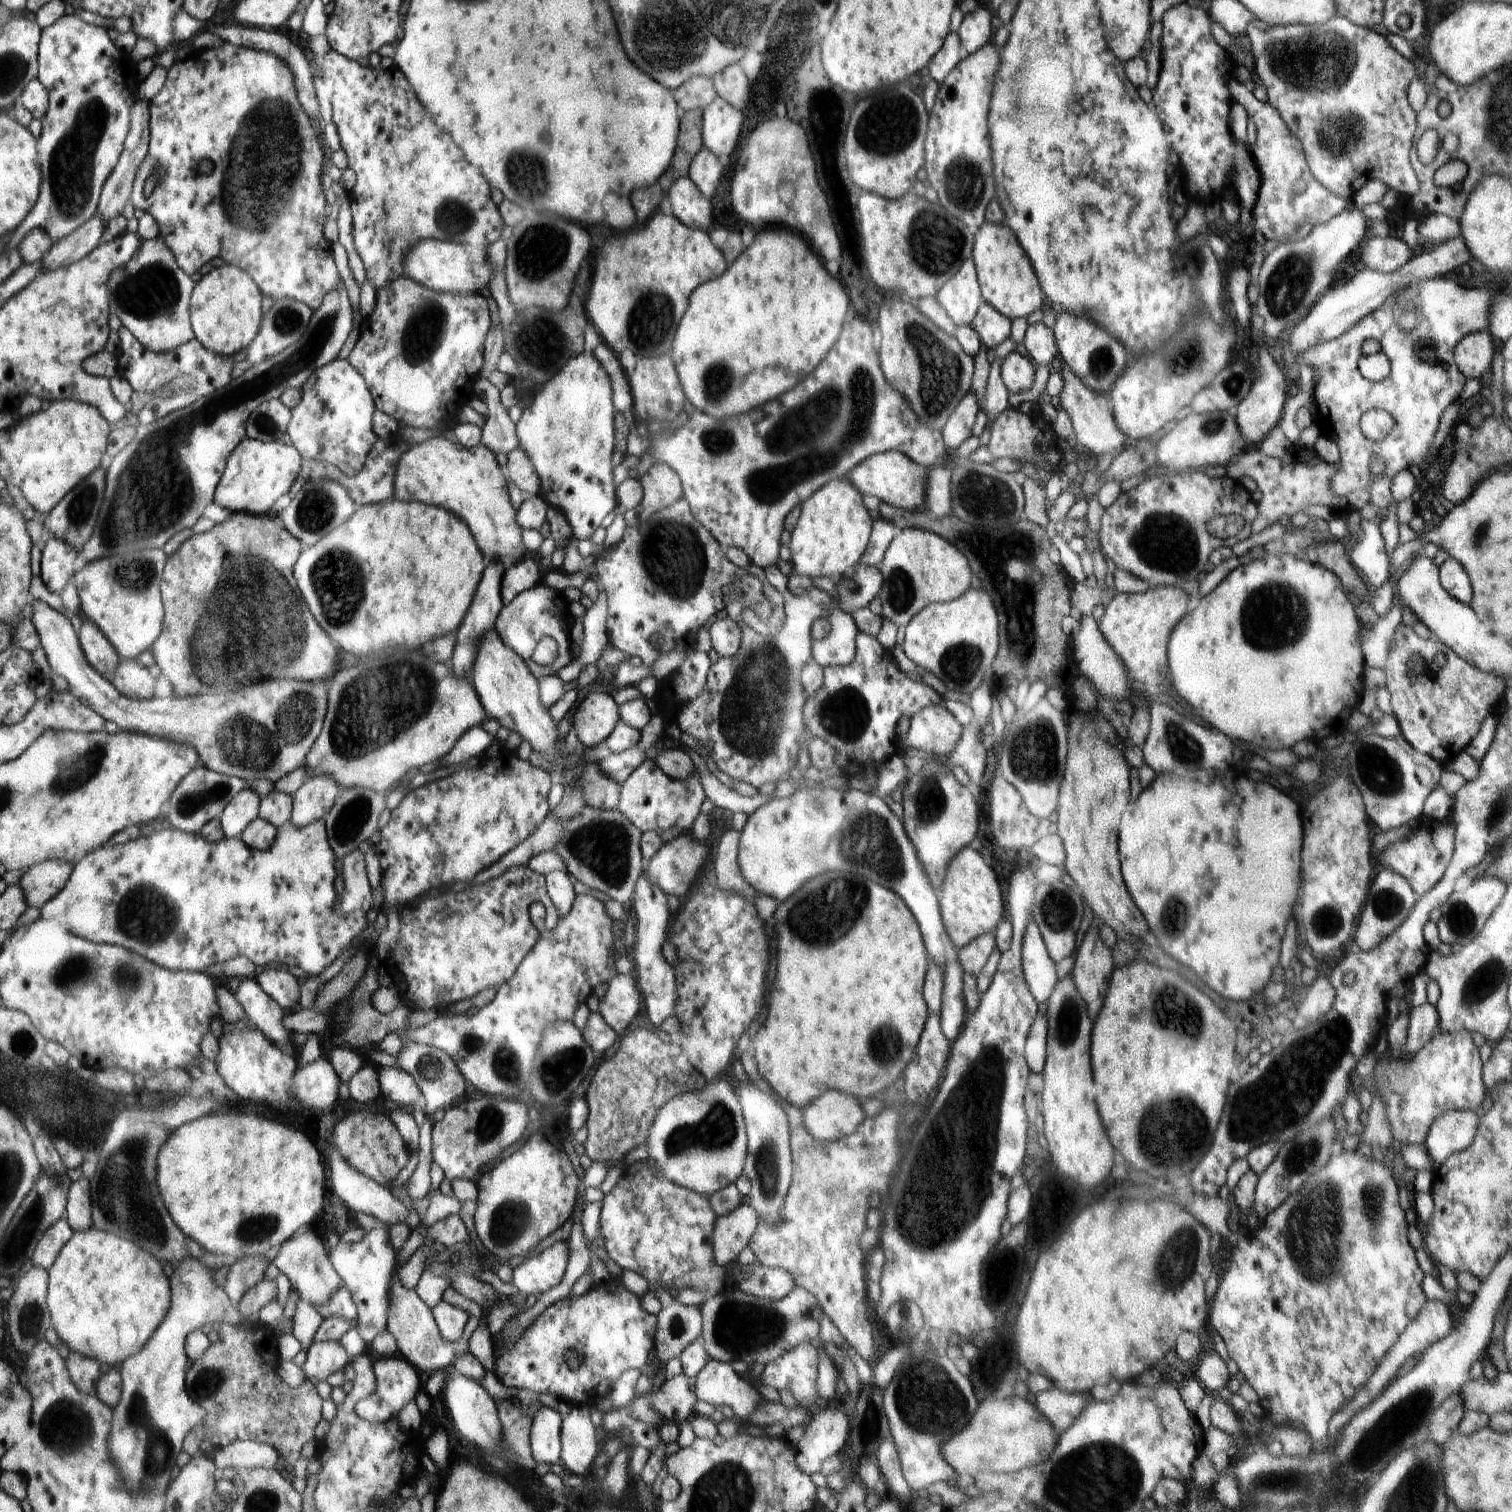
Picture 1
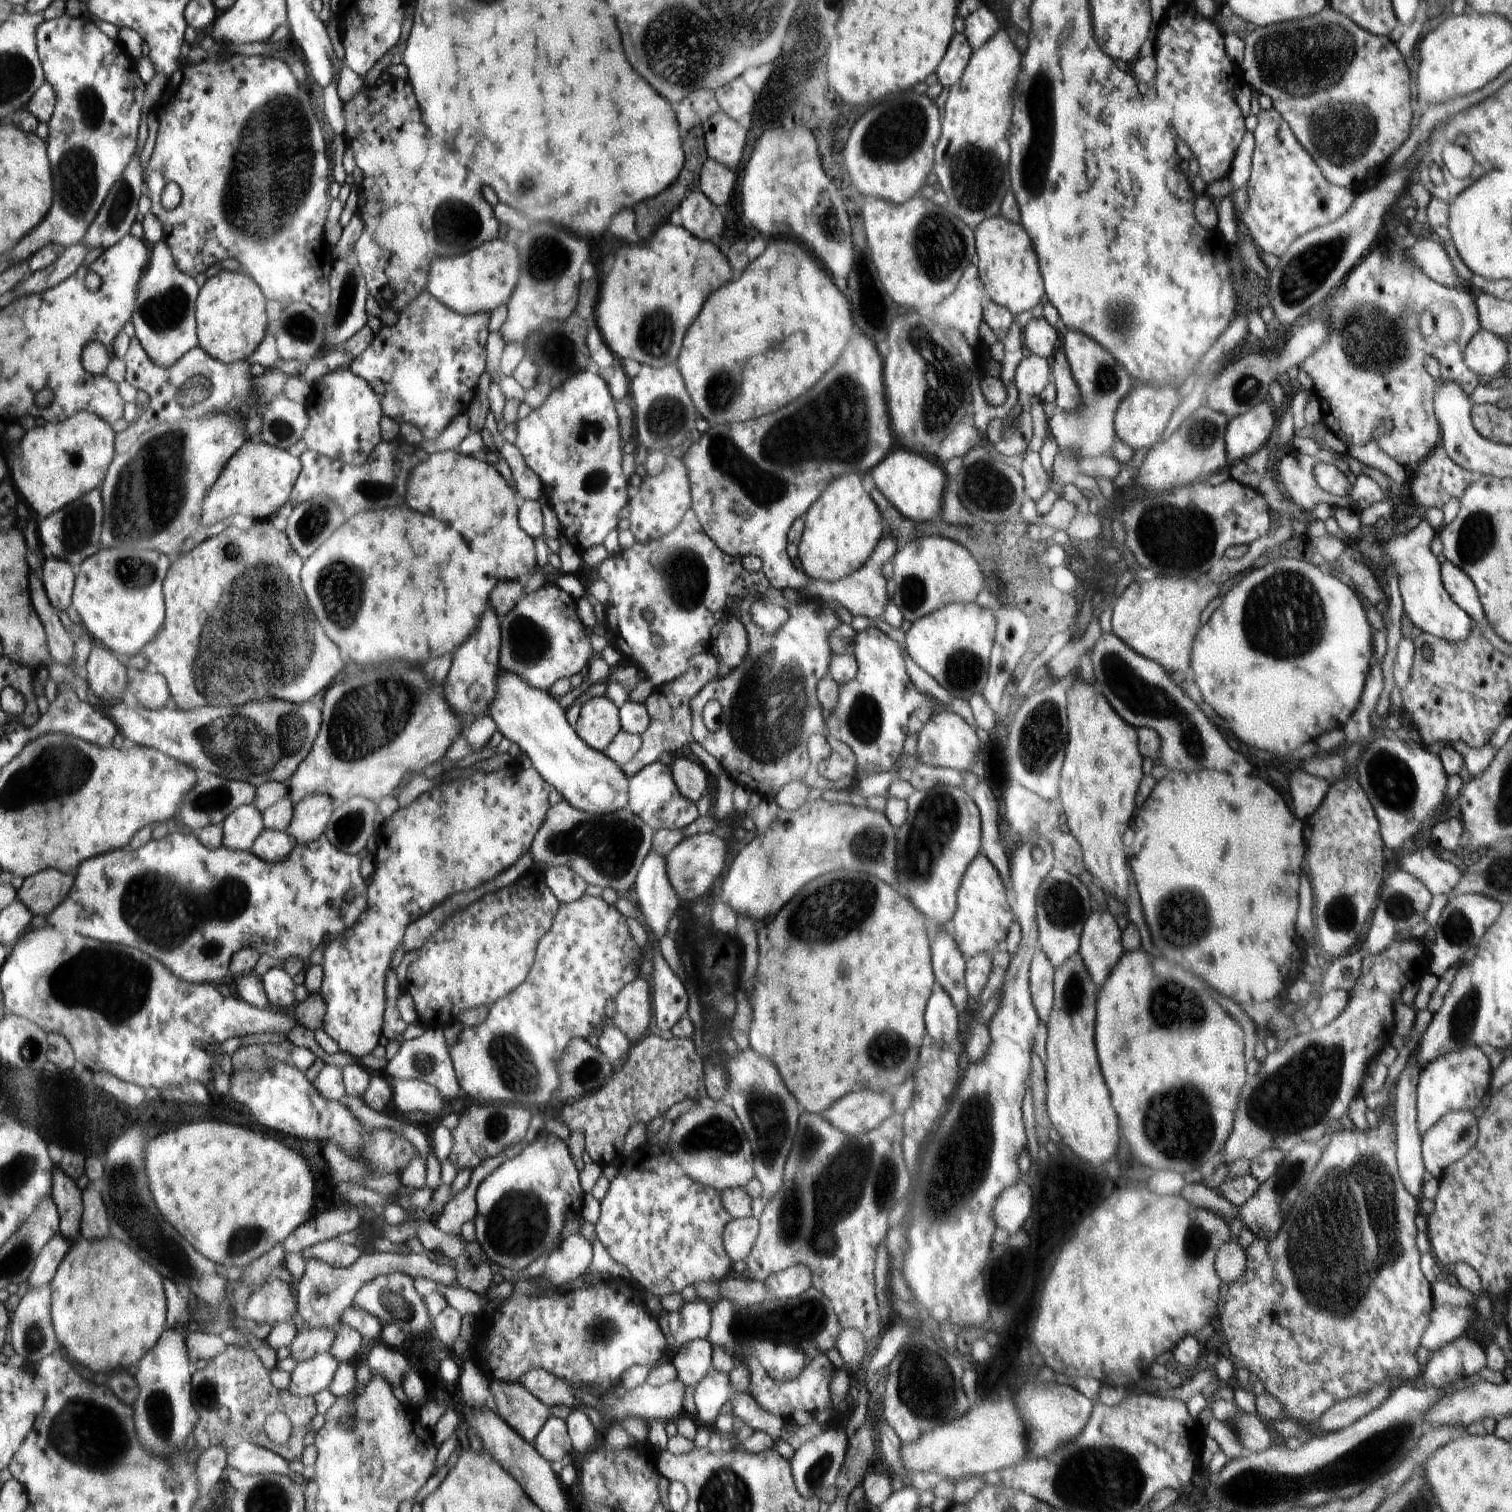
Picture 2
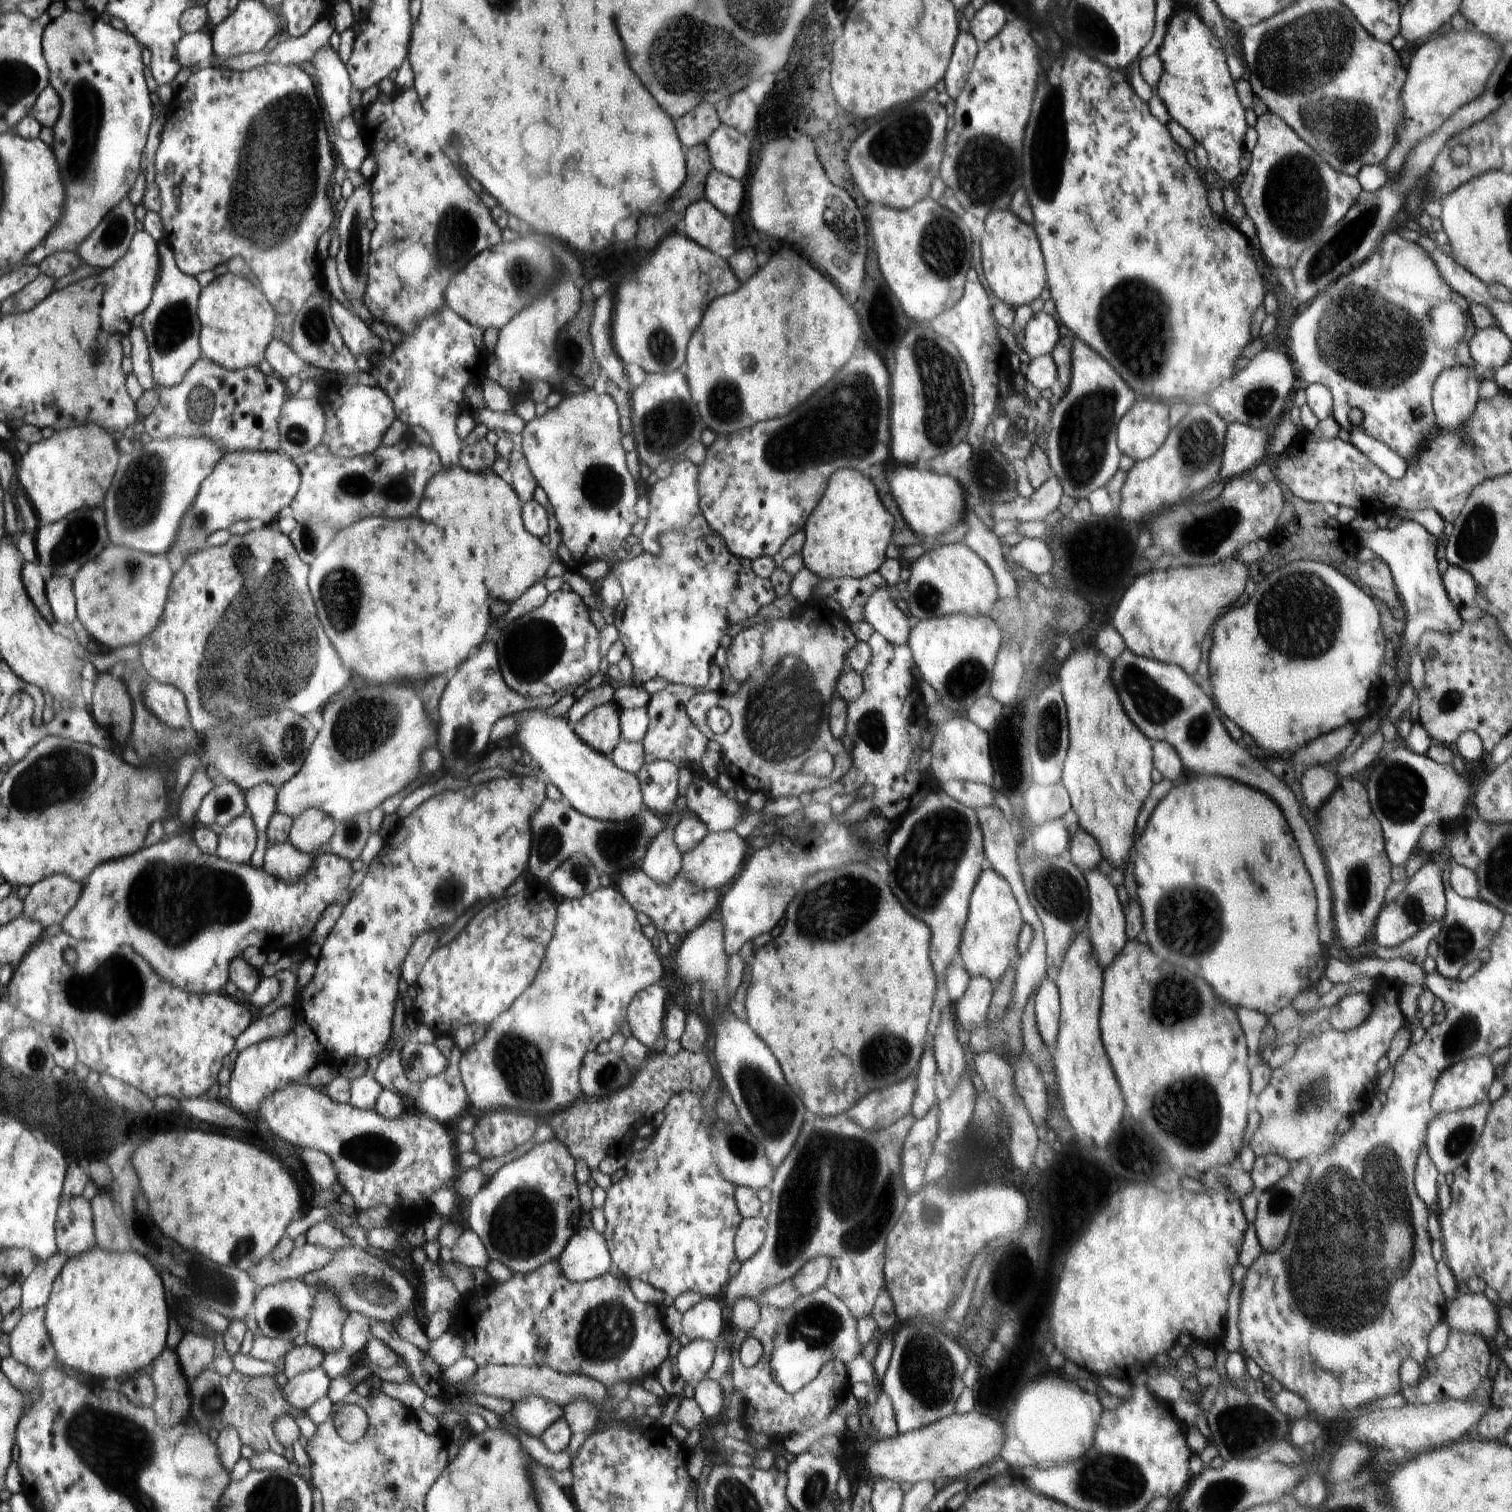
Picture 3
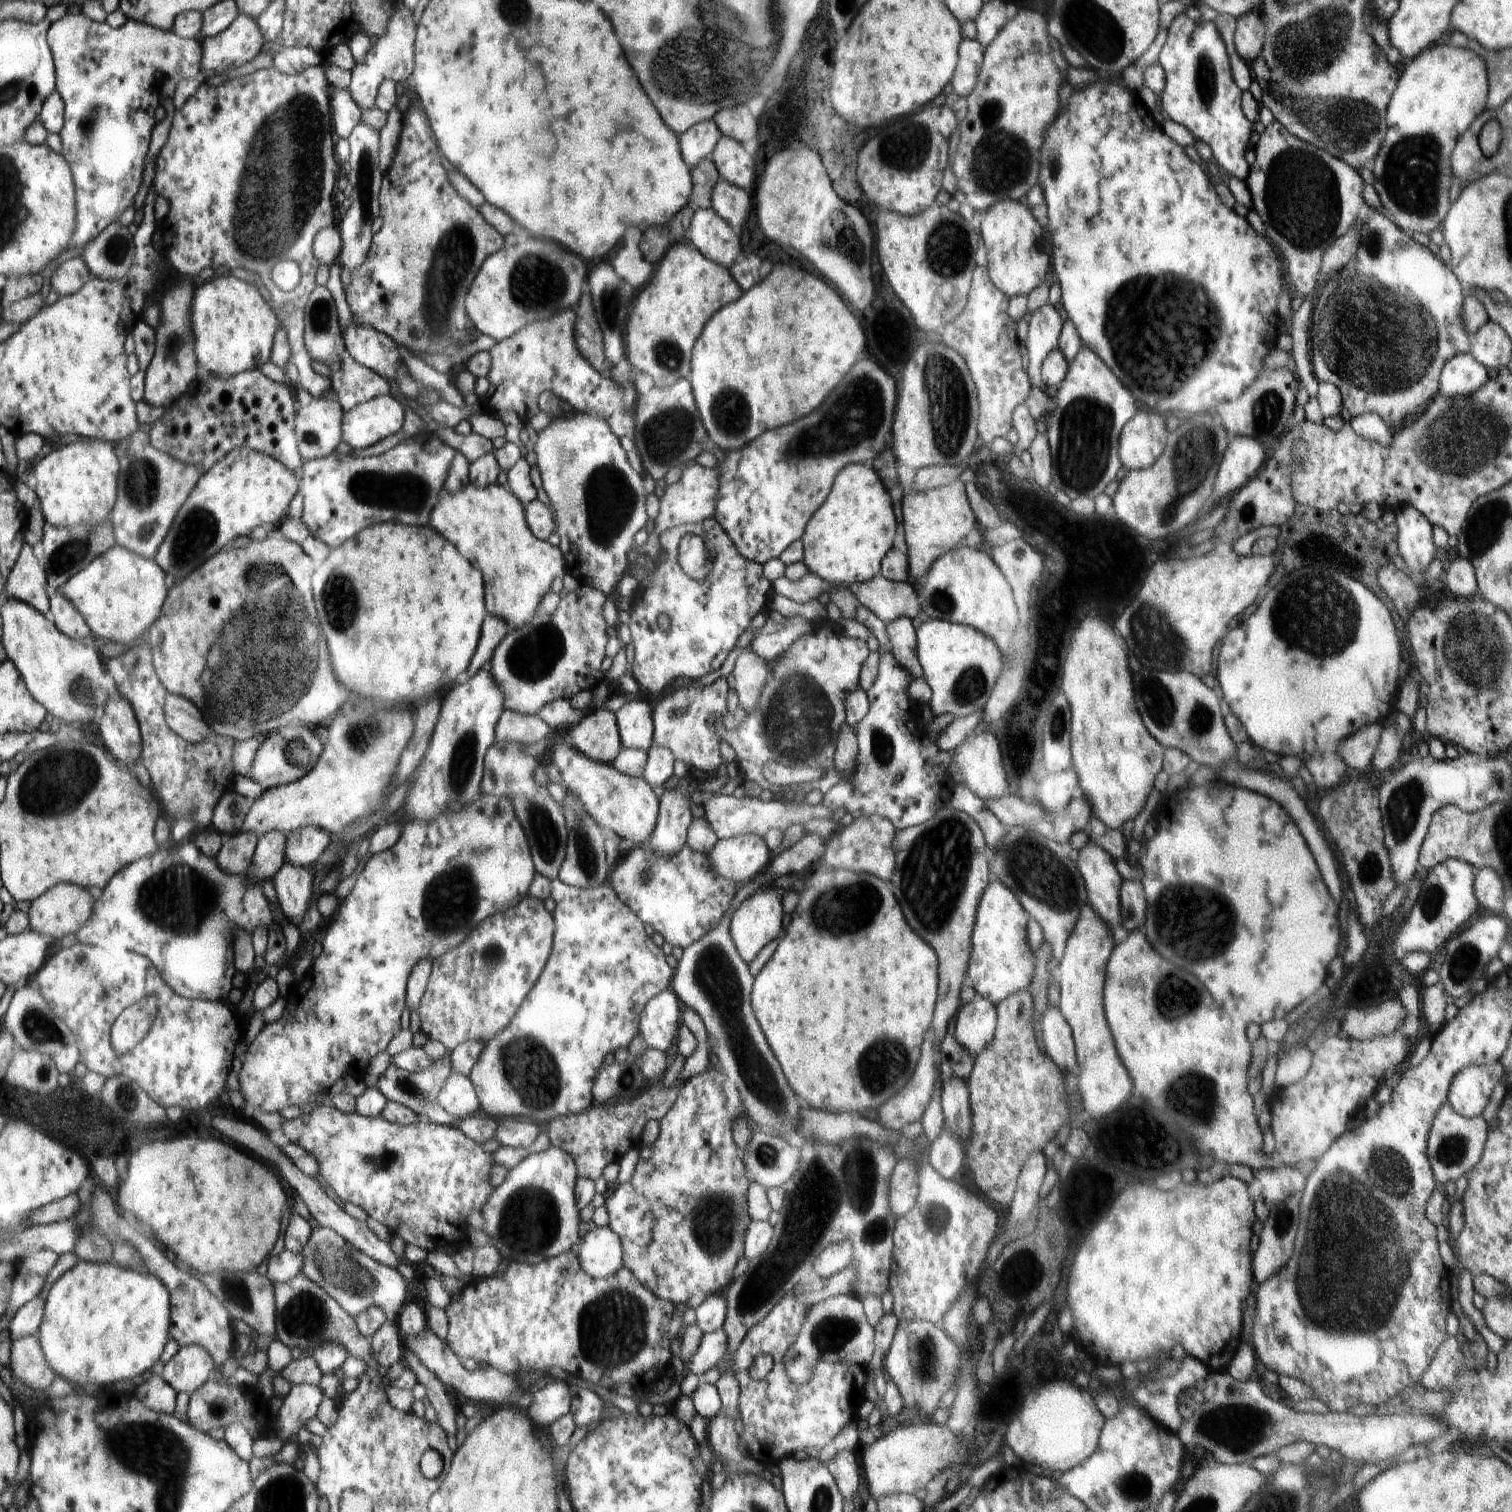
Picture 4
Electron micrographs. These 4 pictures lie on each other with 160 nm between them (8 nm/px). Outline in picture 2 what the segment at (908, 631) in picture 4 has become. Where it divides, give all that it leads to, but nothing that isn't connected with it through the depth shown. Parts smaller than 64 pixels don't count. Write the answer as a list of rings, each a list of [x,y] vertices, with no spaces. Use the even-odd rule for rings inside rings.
[[[885,536],[882,543],[877,545],[876,551],[870,556],[865,567],[858,568],[853,575],[846,576],[846,579],[836,580],[836,582],[822,581],[810,578],[810,584],[800,588],[798,592],[801,596],[816,596],[822,601],[831,601],[846,608],[852,617],[866,616],[868,618],[883,619],[885,607],[888,604],[889,597],[886,592],[886,579],[884,576],[884,567],[892,561],[894,554],[900,548],[900,541],[894,536]]]

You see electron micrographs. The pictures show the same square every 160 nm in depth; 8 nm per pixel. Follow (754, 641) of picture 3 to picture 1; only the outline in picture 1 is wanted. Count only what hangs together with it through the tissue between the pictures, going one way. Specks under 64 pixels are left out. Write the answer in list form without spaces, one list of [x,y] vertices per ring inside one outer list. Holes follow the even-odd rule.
[[[732,614],[726,618],[718,619],[716,624],[711,624],[708,629],[712,647],[720,657],[733,657],[740,648],[742,629],[736,623],[737,617]]]

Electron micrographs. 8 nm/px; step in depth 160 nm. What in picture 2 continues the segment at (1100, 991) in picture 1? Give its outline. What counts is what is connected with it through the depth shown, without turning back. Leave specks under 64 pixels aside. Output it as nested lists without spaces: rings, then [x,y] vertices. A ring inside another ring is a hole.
[[[1106,906],[1094,909],[1081,935],[1079,956],[1097,991],[1104,986],[1124,954],[1122,931],[1116,919]]]

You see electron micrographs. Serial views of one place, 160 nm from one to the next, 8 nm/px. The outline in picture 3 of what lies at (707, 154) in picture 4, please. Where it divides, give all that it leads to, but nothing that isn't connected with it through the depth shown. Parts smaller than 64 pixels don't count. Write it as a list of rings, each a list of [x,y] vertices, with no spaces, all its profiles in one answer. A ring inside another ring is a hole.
[[[710,103],[698,104],[675,122],[677,135],[686,149],[706,145],[710,135],[721,126],[721,123],[716,106]]]

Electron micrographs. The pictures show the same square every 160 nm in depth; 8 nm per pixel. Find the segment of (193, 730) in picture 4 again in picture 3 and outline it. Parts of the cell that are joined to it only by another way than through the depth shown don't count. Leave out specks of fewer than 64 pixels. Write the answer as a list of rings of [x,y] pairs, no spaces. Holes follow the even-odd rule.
[[[156,680],[146,684],[145,704],[156,714],[158,720],[172,729],[190,728],[191,720],[184,696],[172,684],[163,684]]]

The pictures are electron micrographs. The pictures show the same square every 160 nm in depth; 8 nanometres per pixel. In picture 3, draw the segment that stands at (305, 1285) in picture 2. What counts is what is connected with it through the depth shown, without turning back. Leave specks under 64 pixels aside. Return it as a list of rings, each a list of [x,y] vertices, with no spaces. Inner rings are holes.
[[[324,1286],[315,1291],[317,1300],[305,1333],[306,1341],[324,1355],[332,1354],[342,1348],[341,1329],[346,1312],[334,1290]]]

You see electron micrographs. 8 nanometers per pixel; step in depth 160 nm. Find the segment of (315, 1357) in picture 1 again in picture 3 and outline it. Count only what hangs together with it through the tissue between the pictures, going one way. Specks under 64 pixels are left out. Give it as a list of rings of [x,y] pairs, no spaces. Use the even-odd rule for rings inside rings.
[[[318,1366],[314,1370],[306,1370],[292,1376],[282,1390],[290,1405],[306,1413],[316,1400],[328,1395],[330,1382],[328,1374],[322,1366]]]

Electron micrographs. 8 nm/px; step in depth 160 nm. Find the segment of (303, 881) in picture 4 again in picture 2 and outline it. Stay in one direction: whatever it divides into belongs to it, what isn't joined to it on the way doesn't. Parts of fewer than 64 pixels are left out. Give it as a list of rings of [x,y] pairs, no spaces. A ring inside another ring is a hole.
[[[264,829],[251,852],[270,863],[281,862],[290,854],[296,842],[286,832]]]

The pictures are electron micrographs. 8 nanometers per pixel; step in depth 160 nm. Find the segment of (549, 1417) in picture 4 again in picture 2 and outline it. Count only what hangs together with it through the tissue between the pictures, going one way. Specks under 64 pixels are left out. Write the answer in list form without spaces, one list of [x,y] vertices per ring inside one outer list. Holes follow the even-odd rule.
[[[489,1379],[488,1388],[496,1400],[496,1413],[520,1438],[533,1445],[540,1428],[551,1416],[550,1407],[539,1402],[521,1384]]]

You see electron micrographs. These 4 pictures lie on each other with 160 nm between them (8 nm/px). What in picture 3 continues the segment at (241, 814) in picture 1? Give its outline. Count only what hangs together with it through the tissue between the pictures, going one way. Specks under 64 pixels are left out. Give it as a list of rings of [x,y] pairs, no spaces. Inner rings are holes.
[[[246,812],[237,820],[217,830],[219,844],[217,856],[235,864],[251,862],[257,842],[257,832],[252,816]]]

